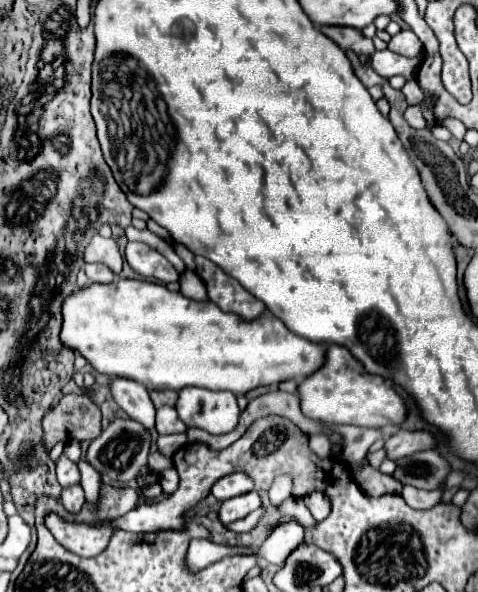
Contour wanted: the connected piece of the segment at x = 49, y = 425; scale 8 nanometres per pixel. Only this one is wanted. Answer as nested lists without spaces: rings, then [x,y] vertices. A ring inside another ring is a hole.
[[[66,394],[42,420],[42,446],[52,450],[56,442],[92,442],[100,436],[100,410],[82,394]]]

